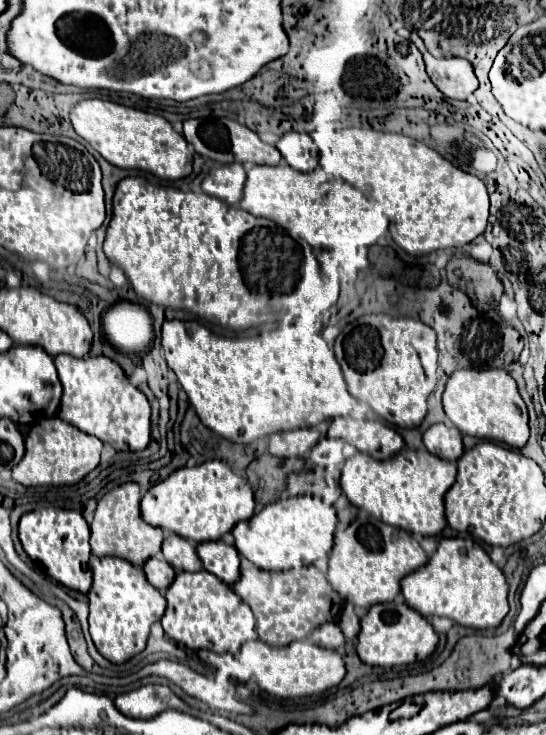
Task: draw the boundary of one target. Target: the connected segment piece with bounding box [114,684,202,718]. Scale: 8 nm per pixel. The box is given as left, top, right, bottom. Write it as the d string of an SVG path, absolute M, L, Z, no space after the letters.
M146 684L136 690L124 692L116 696L114 704L128 718L154 718L156 714L168 708L174 708L192 716L202 716L202 712L182 702L168 686L158 686L158 684Z

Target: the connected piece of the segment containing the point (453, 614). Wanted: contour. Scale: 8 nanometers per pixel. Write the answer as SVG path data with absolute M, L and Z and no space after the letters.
M442 538L424 568L402 580L406 604L422 616L446 616L468 628L496 628L508 614L508 584L502 570L486 560L488 554L470 538Z

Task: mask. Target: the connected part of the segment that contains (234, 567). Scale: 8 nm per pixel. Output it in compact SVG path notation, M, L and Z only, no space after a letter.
M202 542L198 544L198 556L204 564L204 568L212 574L216 574L224 584L234 584L240 580L240 554L234 546L228 546L224 542Z

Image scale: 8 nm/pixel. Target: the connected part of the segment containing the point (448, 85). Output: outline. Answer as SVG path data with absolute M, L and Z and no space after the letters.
M412 32L410 40L422 52L424 62L426 62L426 72L444 96L448 96L452 100L472 98L474 90L478 88L478 78L474 76L474 68L468 60L464 60L464 58L434 58L426 50L424 42L416 36L416 32Z

